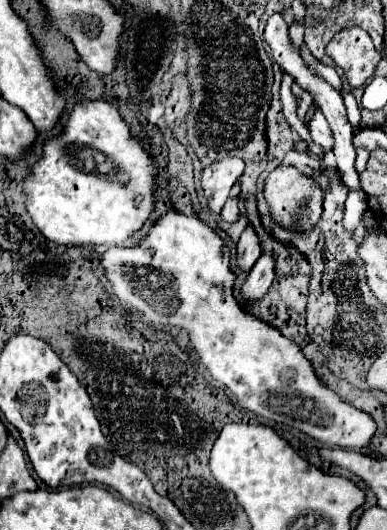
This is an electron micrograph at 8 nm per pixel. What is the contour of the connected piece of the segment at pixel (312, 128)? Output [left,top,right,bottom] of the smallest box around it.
[309,104,333,152]

